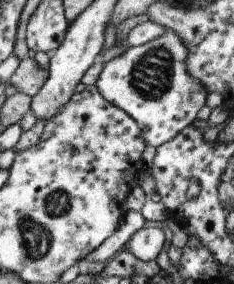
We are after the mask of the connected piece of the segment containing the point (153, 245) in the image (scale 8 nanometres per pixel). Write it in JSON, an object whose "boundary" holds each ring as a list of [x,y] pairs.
{"boundary":[[[143,226],[128,239],[125,250],[147,262],[156,260],[169,241],[170,236],[158,226]]]}

